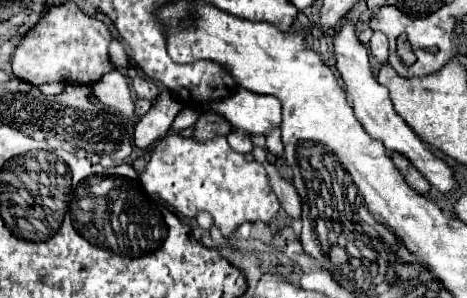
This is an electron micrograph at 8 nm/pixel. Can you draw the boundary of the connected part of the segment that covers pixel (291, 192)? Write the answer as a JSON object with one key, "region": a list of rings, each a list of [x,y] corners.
{"region":[[[266,162],[266,174],[268,174],[268,182],[270,182],[274,194],[278,196],[282,208],[286,210],[286,214],[290,218],[300,218],[300,212],[302,212],[300,206],[302,204],[300,204],[300,196],[298,196],[296,188],[292,186],[292,182],[284,180],[280,176],[280,172],[276,170],[276,166],[274,164],[268,164],[268,162]]]}

